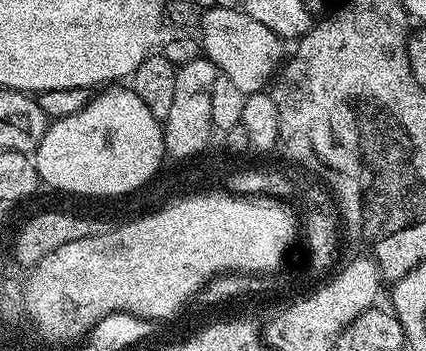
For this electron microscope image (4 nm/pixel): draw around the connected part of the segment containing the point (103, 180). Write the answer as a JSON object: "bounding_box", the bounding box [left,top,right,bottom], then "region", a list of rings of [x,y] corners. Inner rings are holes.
{"bounding_box":[32,87,166,193],"region":[[[122,87],[103,88],[99,92],[103,93],[92,98],[83,109],[47,124],[44,139],[40,139],[32,154],[33,160],[40,166],[40,175],[45,175],[47,183],[66,185],[66,189],[81,193],[122,193],[146,181],[146,177],[154,173],[154,165],[163,165],[166,154],[166,144],[162,138],[163,122],[148,111],[148,103],[144,103],[133,88],[118,88]]]}

